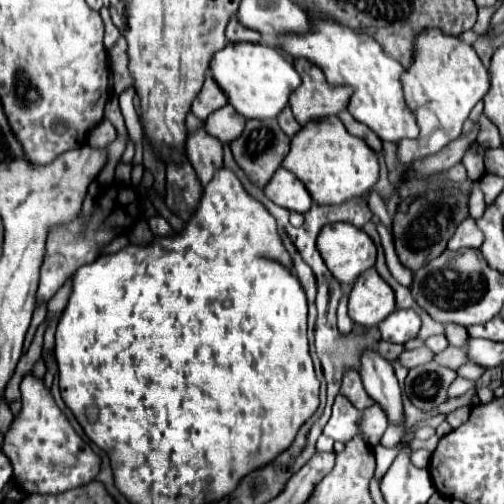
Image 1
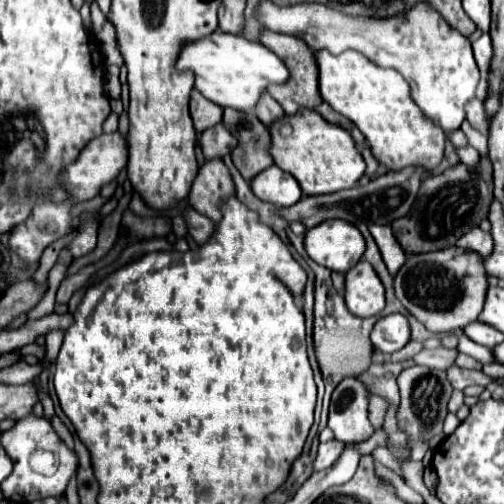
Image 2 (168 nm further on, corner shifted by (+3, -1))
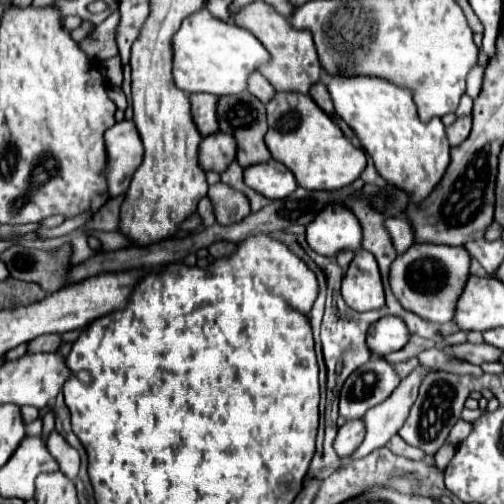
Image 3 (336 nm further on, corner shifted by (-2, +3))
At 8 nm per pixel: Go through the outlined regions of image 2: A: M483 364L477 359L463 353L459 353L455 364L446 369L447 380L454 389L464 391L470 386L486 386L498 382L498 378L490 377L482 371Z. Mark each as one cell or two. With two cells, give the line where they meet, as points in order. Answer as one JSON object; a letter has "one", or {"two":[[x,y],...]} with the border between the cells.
{"A":{"two":[[454,365],[457,364],[461,367],[481,370]]}}

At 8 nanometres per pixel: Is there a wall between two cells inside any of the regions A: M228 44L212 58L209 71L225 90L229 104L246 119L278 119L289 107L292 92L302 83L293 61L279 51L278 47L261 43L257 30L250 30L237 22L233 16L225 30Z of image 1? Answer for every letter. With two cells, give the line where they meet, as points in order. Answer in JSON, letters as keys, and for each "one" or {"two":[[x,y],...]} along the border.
{"A":{"two":[[228,42],[249,41],[260,43]]}}

